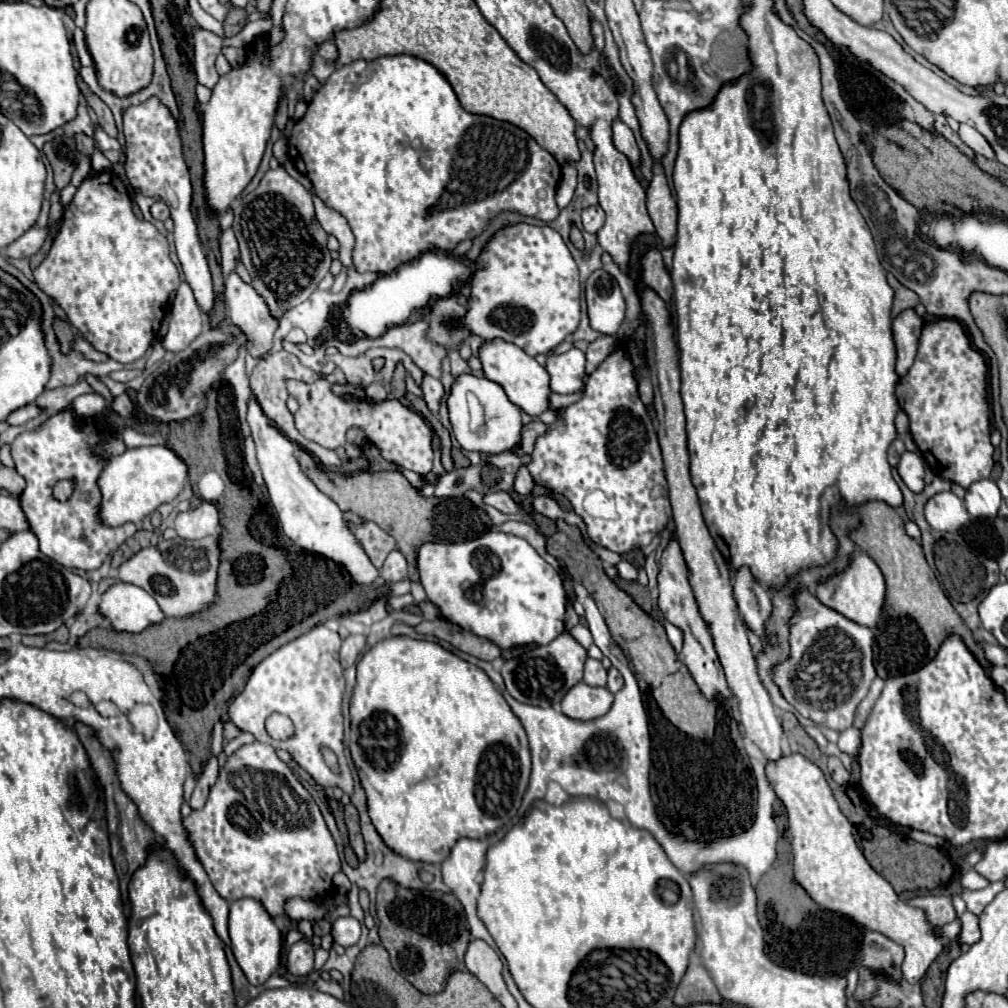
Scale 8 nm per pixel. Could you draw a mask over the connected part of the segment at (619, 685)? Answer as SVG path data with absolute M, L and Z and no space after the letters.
M611 667L609 669L609 681L607 681L607 689L611 691L611 693L617 693L617 691L621 691L623 689L623 677L621 677L621 673L615 669L615 667Z

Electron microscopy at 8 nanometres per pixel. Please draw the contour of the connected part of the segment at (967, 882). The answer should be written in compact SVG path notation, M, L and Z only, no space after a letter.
M967 871L967 873L963 873L963 877L961 877L961 885L965 887L965 889L971 889L971 891L979 891L979 889L985 889L987 885L989 885L989 881L983 877L983 875L979 875L977 871Z

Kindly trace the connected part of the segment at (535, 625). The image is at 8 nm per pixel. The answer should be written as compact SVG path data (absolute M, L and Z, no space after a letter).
M489 531L465 543L425 543L419 549L417 567L427 599L439 607L447 621L493 641L501 649L529 643L543 645L565 631L563 615L567 599L561 577L525 539L501 531Z

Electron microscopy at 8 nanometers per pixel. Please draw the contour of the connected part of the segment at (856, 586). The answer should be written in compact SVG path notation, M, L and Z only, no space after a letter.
M853 551L851 561L843 573L833 575L817 585L817 599L823 605L845 615L847 619L873 629L881 615L881 607L883 607L883 599L885 599L885 581L883 581L883 575L881 575L877 563L867 553Z

